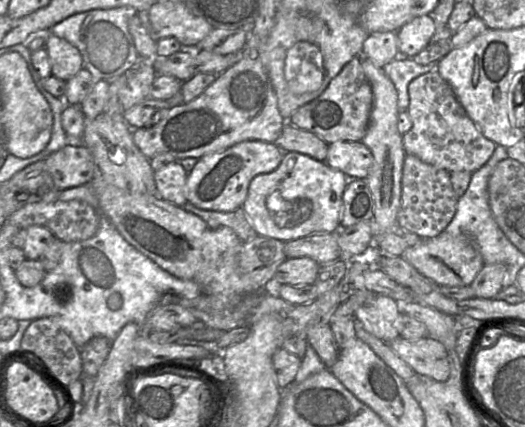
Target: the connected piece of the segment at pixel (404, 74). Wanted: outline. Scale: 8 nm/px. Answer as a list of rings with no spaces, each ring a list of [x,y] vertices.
[[[397,57],[383,68],[387,77],[395,85],[398,94],[397,104],[399,111],[407,111],[409,108],[410,83],[419,76],[436,71],[437,65],[438,63],[420,65],[413,59]]]

